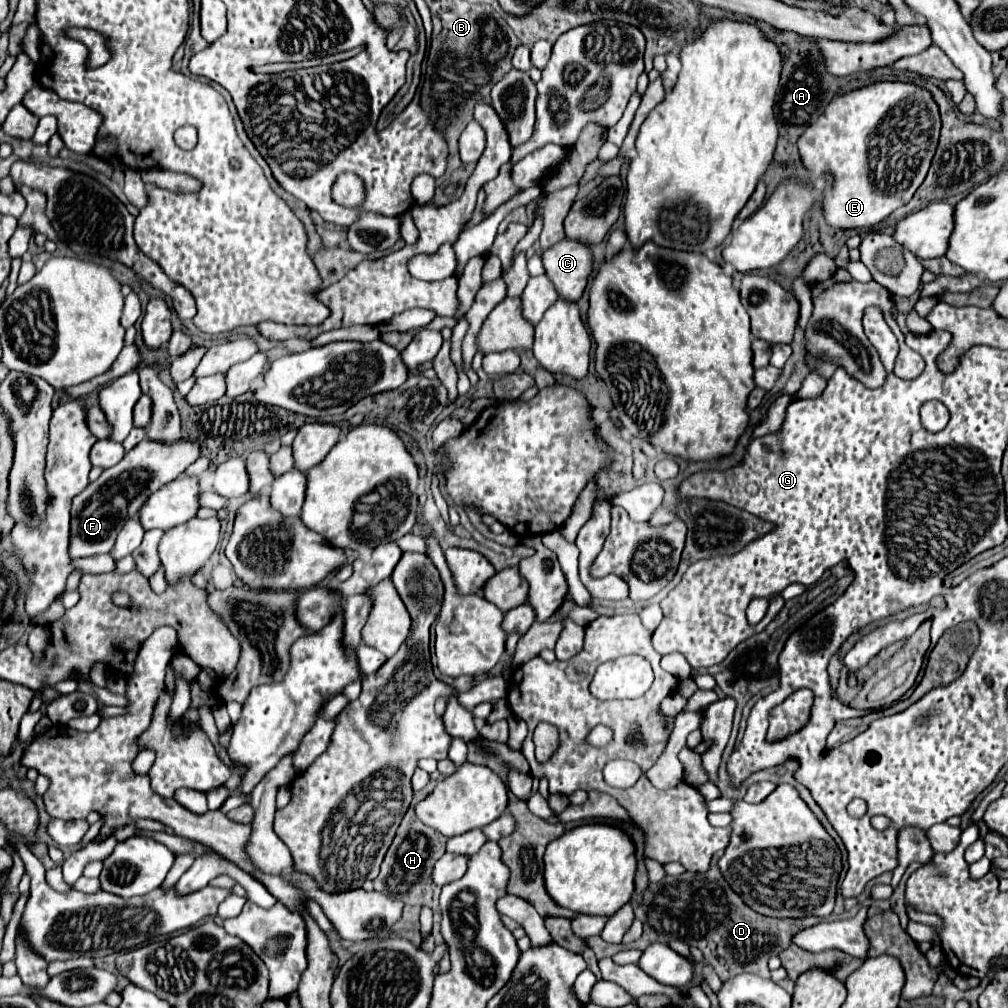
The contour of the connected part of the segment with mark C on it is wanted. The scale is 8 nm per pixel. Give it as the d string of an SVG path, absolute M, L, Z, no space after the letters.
M565 238L543 252L543 264L559 296L577 302L593 272L591 248Z

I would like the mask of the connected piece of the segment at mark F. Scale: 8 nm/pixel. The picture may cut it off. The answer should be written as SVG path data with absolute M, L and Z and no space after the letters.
M145 438L133 450L129 450L119 464L103 470L103 474L73 500L69 546L71 558L109 554L117 534L121 532L121 526L129 520L129 514L135 514L155 490L181 476L199 456L201 448L193 440L165 444Z

